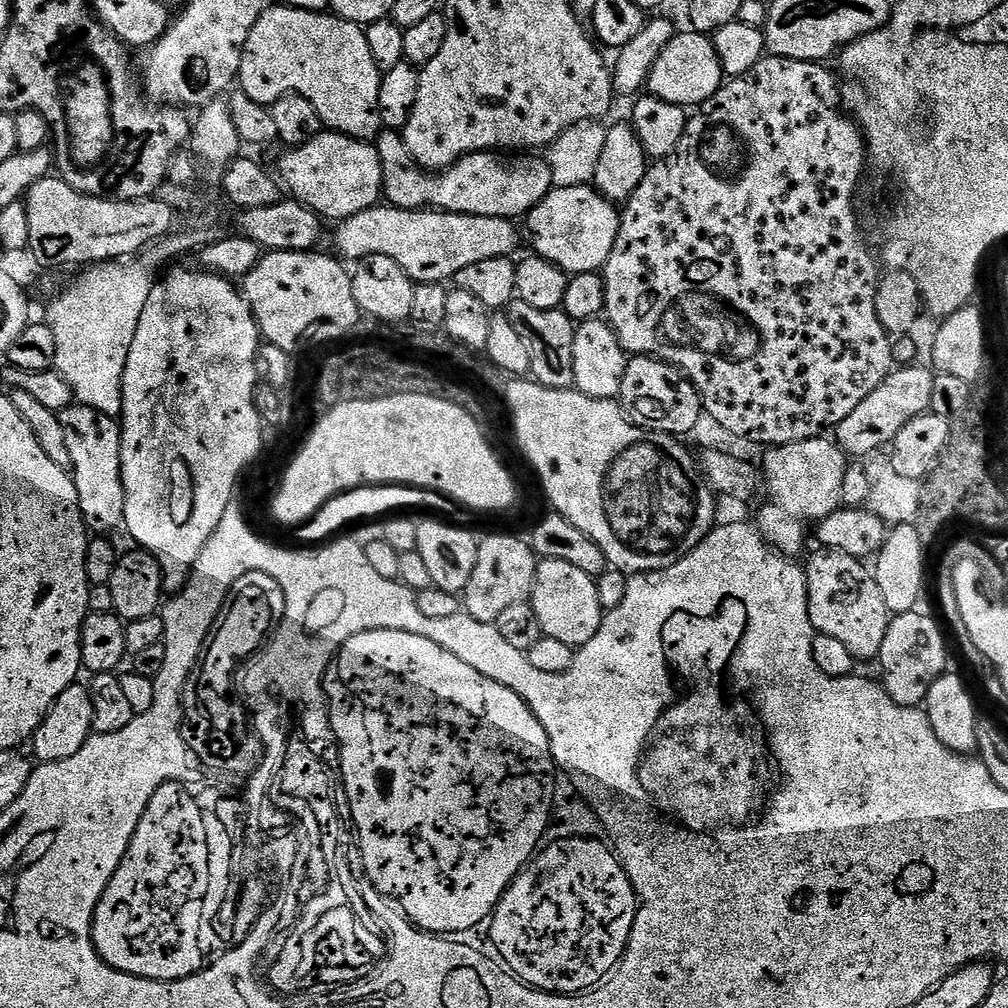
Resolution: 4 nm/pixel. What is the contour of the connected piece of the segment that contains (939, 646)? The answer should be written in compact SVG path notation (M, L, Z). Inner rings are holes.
M920 610L893 615L882 642L879 664L884 671L884 689L892 701L899 708L920 708L928 696L930 686L934 686L937 678L944 675L949 667L948 652L944 649L944 636L939 626L930 617L923 616Z

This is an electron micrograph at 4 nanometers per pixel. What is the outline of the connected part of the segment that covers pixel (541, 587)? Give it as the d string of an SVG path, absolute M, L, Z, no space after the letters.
M541 559L536 566L536 585L532 588L530 601L538 622L542 622L545 636L558 638L574 650L579 650L594 634L598 634L600 623L606 615L598 602L596 580L590 574L570 566L570 562Z

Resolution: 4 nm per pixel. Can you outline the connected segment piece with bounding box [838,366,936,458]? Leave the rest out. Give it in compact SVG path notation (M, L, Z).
M897 367L885 378L882 386L878 386L878 390L874 390L874 394L866 398L866 402L861 402L840 423L838 443L844 455L849 458L864 458L860 456L872 456L879 448L887 449L911 419L918 418L931 409L935 381L936 376L931 367Z

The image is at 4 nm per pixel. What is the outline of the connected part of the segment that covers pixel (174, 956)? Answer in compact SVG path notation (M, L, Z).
M186 812L186 820L160 820L154 824L152 820L139 820L134 838L110 885L103 892L92 921L96 952L112 969L155 983L179 983L203 971L203 958L196 944L203 922L200 902L204 899L208 870L204 844L194 844L198 842L196 838L202 836L198 828L196 812Z

